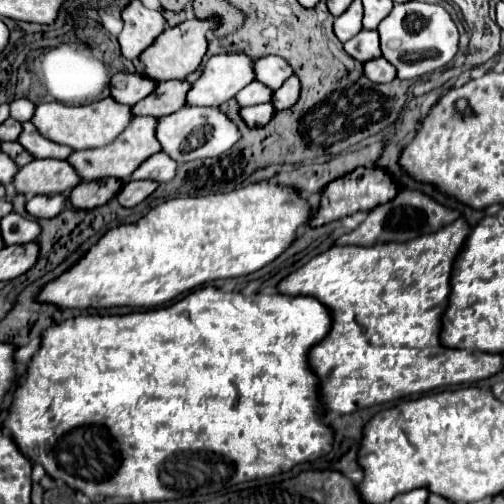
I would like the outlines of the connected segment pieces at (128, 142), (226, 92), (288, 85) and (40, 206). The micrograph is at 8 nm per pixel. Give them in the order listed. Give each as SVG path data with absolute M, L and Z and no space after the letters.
M151 116L133 118L133 124L129 124L129 128L125 128L125 132L121 132L121 136L113 140L113 144L107 144L103 148L73 152L73 156L69 156L67 160L69 164L73 164L73 168L77 168L77 176L81 176L81 180L99 180L99 178L129 180L131 172L145 158L149 158L155 152L161 152L161 146L155 138L155 126L157 126L157 118L151 118Z
M245 54L211 56L201 76L193 82L193 88L189 88L189 96L185 96L185 102L189 106L215 106L217 108L219 104L231 100L249 82L253 82L253 60L249 56Z
M291 76L289 80L285 80L285 84L281 88L277 88L273 92L273 106L277 110L283 110L283 108L291 108L299 98L299 80L297 76Z
M55 194L55 196L33 196L25 202L25 210L33 218L53 218L57 216L63 206L67 204L65 194Z

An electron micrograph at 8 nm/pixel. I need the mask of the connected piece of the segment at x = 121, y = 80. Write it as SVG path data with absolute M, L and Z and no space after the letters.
M113 74L111 82L109 82L109 96L113 96L113 100L117 100L119 104L137 104L139 100L143 100L157 84L141 74Z

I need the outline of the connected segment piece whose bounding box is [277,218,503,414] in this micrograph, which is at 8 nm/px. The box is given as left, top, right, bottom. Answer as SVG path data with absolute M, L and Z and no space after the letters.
M463 218L443 226L433 234L423 234L407 242L387 242L369 248L363 246L331 246L327 252L317 254L305 266L285 276L277 290L287 296L313 296L331 312L329 334L309 348L309 368L317 380L321 380L321 400L325 400L325 414L351 414L361 408L399 400L411 394L431 392L443 386L473 384L493 376L503 368L501 356L449 350L439 342L441 316L447 308L449 278L453 262L469 234L469 226Z

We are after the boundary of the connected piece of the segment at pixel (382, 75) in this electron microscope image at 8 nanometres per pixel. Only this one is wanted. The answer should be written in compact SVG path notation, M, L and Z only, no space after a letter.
M381 56L381 58L373 58L373 60L367 60L363 62L363 72L369 80L373 82L391 82L395 78L395 70L393 66Z

